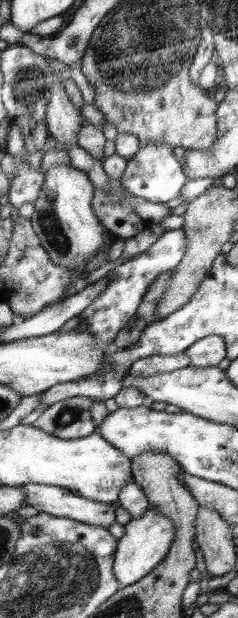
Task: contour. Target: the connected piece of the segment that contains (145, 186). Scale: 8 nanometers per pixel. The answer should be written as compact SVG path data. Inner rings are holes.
M148 145L139 148L132 161L127 162L126 170L121 176L126 191L134 196L145 198L150 202L162 204L180 196L182 186L188 181L184 164L173 154L172 147L168 145Z

